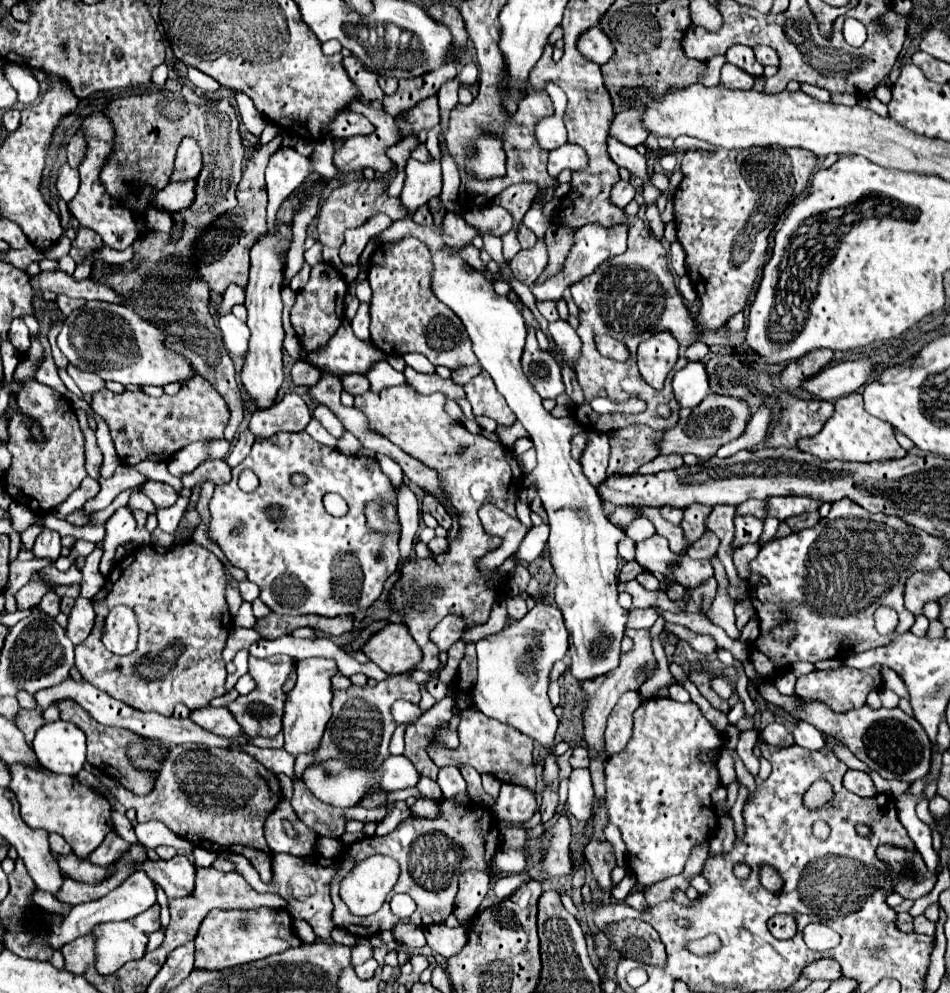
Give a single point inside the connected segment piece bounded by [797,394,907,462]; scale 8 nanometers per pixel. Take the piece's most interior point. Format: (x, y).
(850, 435)

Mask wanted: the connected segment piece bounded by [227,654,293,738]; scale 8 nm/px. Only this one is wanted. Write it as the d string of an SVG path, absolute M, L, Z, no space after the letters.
M285 654L269 656L263 660L248 658L248 673L257 682L257 688L251 694L239 696L235 702L227 704L227 710L233 712L243 734L247 734L251 738L257 738L257 736L271 738L281 730L281 712L283 712L283 704L285 704L285 696L287 696L285 692L281 692L281 684L287 680L291 670L293 670L293 662Z

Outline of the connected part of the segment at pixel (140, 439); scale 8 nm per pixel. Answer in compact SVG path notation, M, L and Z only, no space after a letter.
M197 374L197 380L189 380L189 384L181 384L179 394L151 398L141 390L135 392L109 392L99 390L93 394L93 410L101 416L111 432L117 456L129 466L135 466L143 460L169 460L183 446L191 444L191 440L209 440L221 438L223 430L229 422L229 408L221 394Z

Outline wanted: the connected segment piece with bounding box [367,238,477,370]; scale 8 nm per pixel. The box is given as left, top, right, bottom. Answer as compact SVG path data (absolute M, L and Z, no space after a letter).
M409 238L377 248L367 278L373 290L371 342L389 356L417 352L427 356L431 364L447 366L449 370L477 364L461 320L433 296L433 290L429 288L429 268L433 268L429 250L419 240Z

